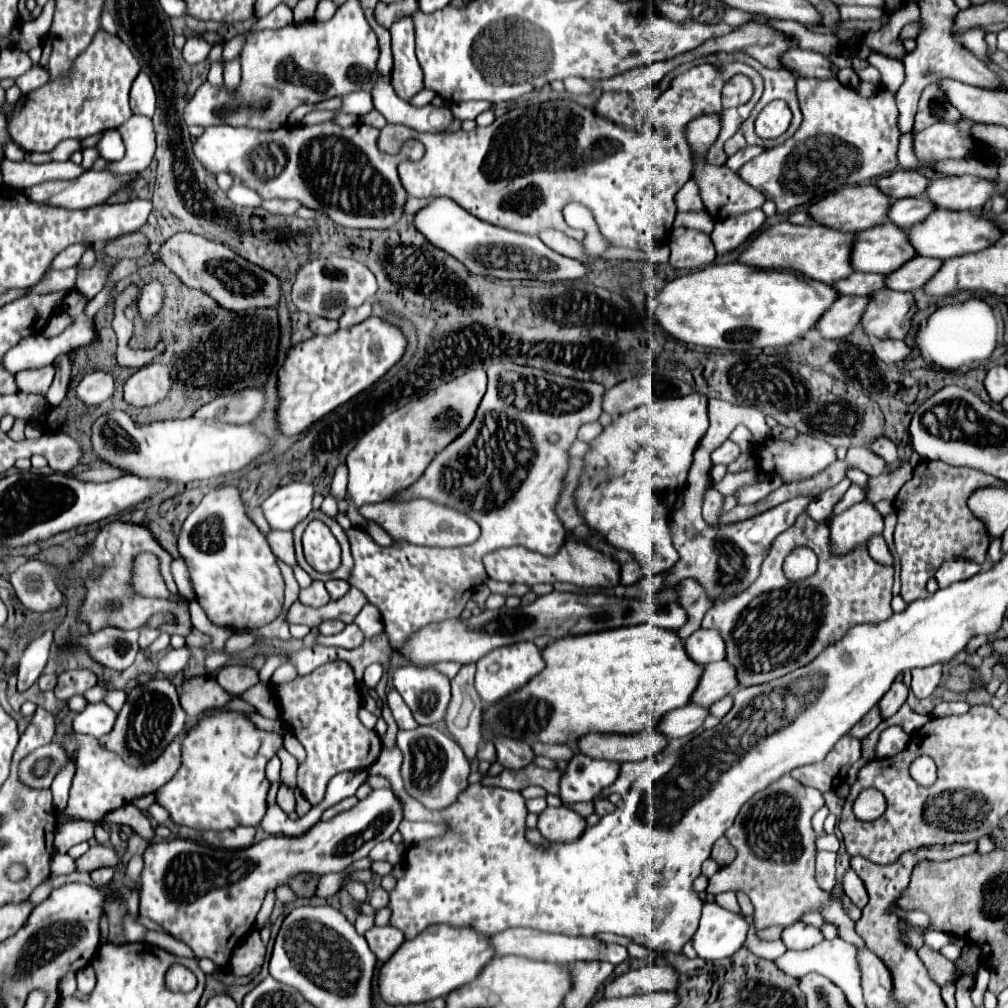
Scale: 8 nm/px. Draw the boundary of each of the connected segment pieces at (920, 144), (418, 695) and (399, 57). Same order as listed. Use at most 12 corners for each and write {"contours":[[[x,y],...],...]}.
{"contours":[[[975,121],[935,123],[913,133],[919,161],[991,159],[971,135]],[[401,667],[393,685],[419,725],[443,721],[449,677]],[[411,17],[391,27],[391,85],[401,99],[423,89]]]}

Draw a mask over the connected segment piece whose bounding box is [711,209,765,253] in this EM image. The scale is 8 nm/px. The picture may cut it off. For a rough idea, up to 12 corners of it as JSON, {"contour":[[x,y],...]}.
{"contour":[[761,209],[717,221],[717,253],[733,251],[763,225]]}

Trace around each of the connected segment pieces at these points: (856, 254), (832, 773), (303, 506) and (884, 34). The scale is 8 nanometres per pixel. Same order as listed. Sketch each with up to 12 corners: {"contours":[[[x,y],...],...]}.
{"contours":[[[893,223],[859,231],[851,267],[887,275],[911,257]],[[845,735],[829,755],[791,775],[821,793],[835,791],[861,757]],[[295,481],[263,503],[271,529],[293,531],[311,513],[313,485]],[[917,1],[889,15],[889,23],[865,33],[861,43],[887,57],[901,57],[903,25],[919,19]]]}

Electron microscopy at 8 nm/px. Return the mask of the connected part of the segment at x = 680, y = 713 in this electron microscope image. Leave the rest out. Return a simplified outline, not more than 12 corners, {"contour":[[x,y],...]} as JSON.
{"contour":[[689,703],[663,715],[655,731],[687,737],[703,725],[707,709]]}

